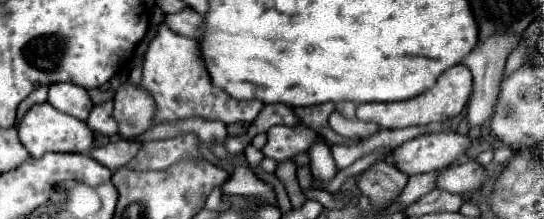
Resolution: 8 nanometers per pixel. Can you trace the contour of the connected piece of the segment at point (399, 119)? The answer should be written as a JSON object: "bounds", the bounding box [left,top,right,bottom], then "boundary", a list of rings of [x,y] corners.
{"bounds":[356,64,472,128],"boundary":[[[456,64],[452,68],[448,68],[438,82],[434,84],[434,88],[430,88],[428,92],[424,92],[422,96],[416,96],[412,100],[404,100],[404,102],[370,102],[370,104],[360,104],[356,110],[356,116],[364,122],[376,122],[382,128],[410,128],[410,126],[426,126],[426,124],[434,124],[434,122],[446,122],[448,118],[458,116],[468,100],[472,96],[472,74],[464,64]]]}

